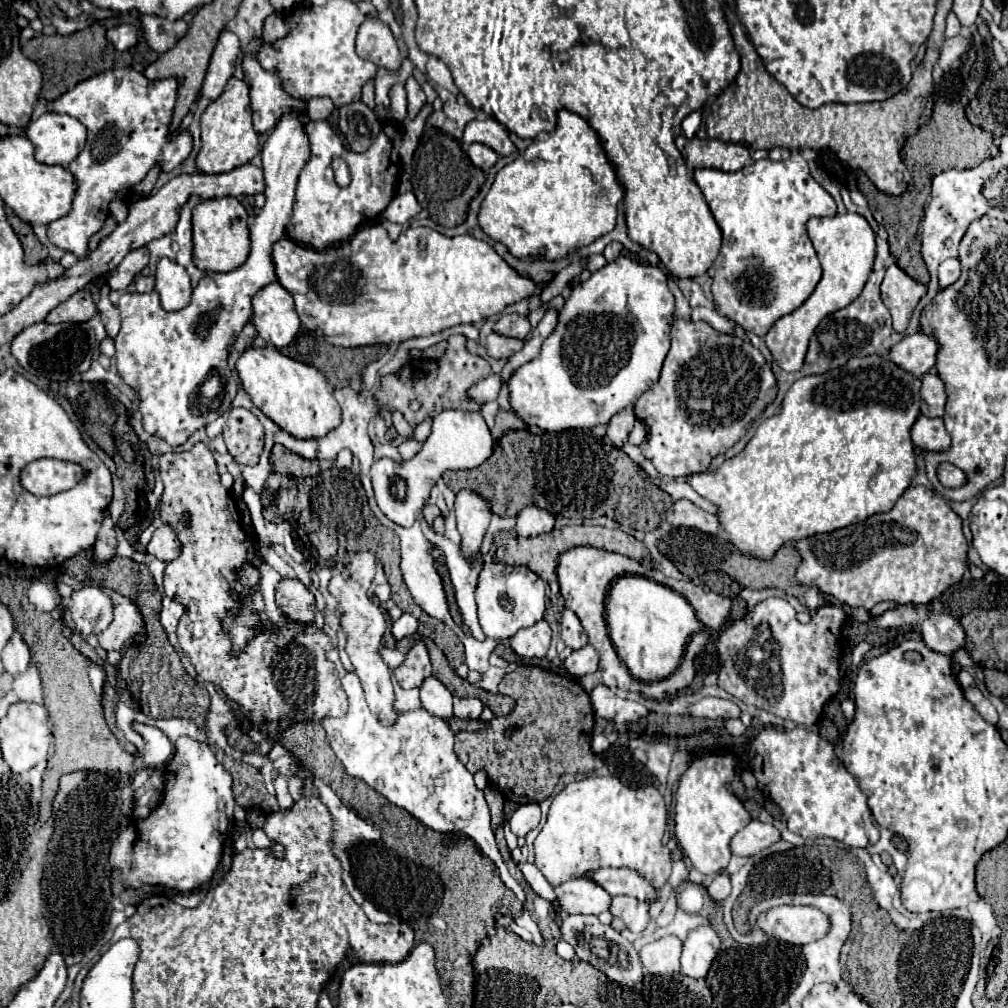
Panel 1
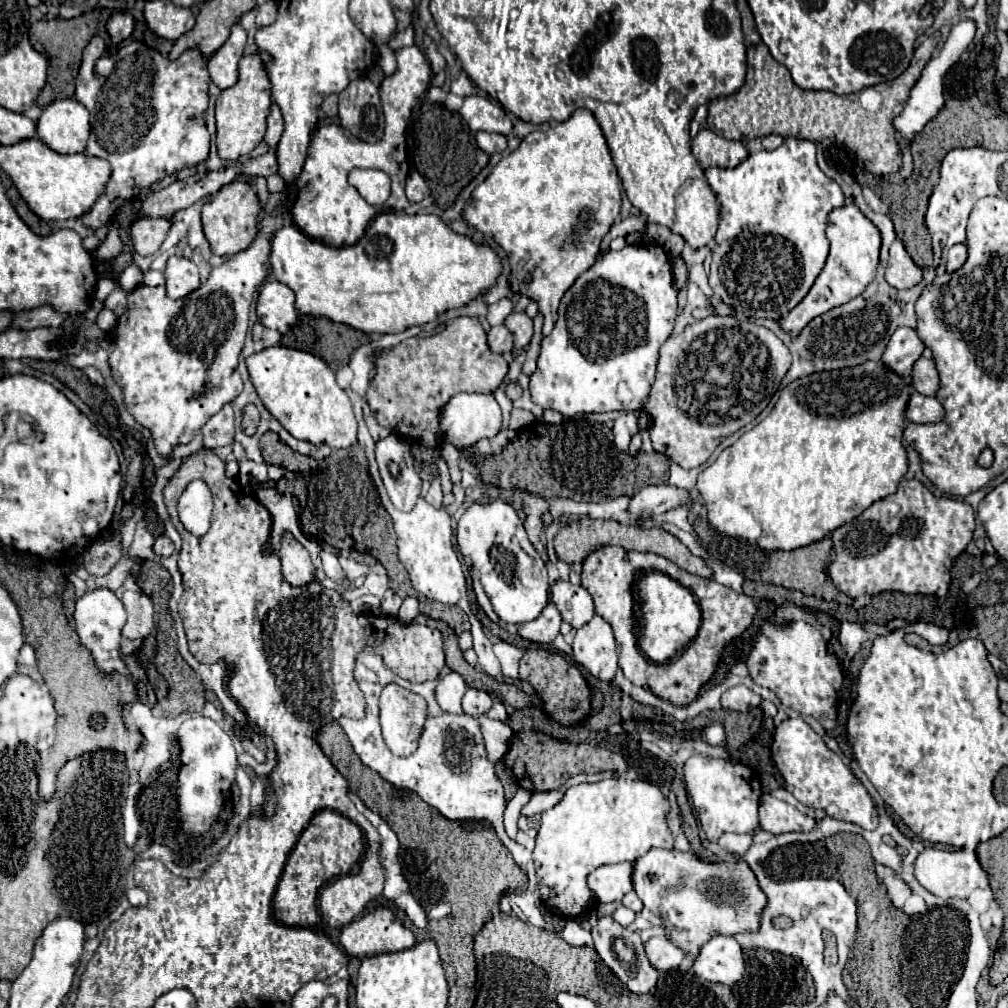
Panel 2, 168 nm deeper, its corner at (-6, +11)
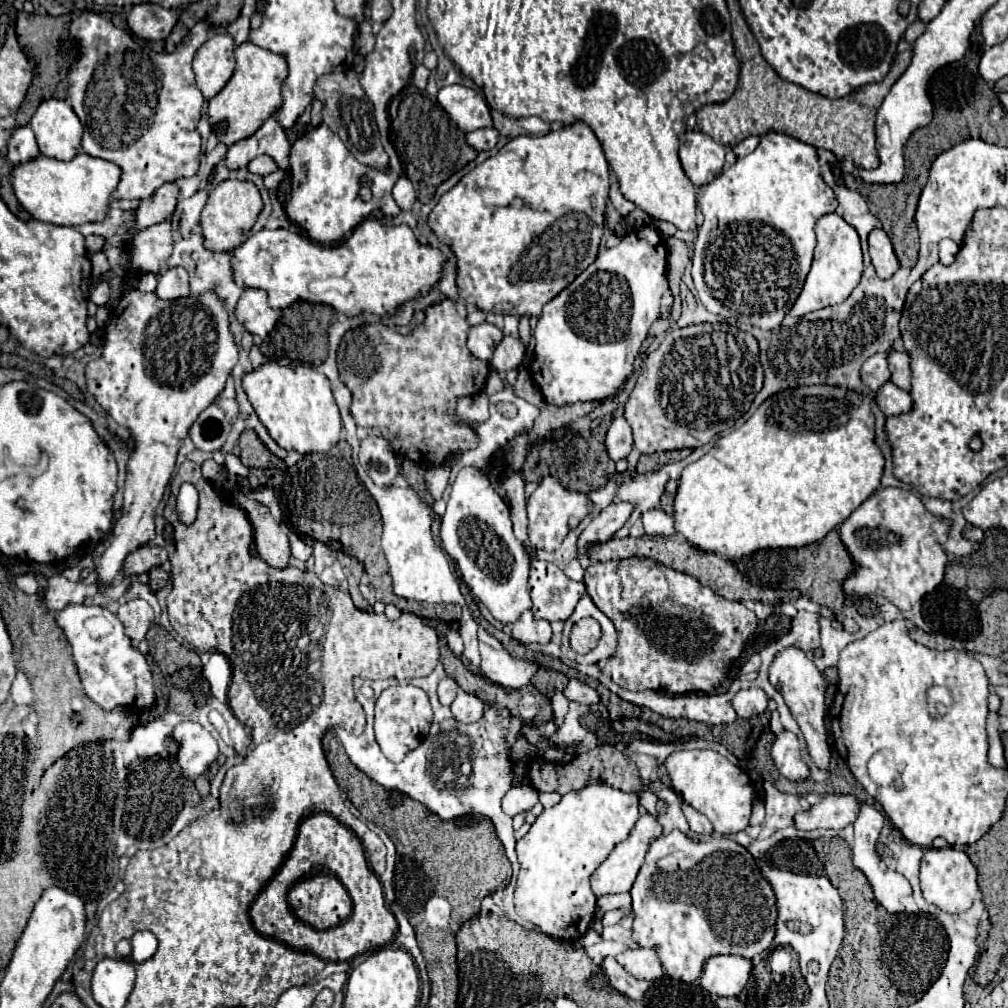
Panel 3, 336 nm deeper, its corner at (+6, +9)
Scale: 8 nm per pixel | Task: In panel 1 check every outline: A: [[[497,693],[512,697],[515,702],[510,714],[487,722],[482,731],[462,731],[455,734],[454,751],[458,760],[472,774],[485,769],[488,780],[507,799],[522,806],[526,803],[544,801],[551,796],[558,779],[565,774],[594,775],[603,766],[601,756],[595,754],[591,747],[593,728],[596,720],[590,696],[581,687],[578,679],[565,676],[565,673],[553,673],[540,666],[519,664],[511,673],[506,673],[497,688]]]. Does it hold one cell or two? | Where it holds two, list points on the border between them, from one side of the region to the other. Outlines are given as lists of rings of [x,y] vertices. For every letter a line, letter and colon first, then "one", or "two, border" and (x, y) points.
A: one

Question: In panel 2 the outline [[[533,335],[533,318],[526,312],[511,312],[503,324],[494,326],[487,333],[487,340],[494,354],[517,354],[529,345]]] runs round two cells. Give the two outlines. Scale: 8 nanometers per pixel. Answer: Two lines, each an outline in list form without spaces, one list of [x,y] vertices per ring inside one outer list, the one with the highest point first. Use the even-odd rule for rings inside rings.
[[[513,311],[503,323],[514,336],[514,354],[519,353],[529,345],[533,335],[533,318],[530,318],[526,312]]]
[[[503,324],[494,326],[487,333],[487,340],[494,354],[503,355],[505,353],[513,353],[514,336],[512,332]]]

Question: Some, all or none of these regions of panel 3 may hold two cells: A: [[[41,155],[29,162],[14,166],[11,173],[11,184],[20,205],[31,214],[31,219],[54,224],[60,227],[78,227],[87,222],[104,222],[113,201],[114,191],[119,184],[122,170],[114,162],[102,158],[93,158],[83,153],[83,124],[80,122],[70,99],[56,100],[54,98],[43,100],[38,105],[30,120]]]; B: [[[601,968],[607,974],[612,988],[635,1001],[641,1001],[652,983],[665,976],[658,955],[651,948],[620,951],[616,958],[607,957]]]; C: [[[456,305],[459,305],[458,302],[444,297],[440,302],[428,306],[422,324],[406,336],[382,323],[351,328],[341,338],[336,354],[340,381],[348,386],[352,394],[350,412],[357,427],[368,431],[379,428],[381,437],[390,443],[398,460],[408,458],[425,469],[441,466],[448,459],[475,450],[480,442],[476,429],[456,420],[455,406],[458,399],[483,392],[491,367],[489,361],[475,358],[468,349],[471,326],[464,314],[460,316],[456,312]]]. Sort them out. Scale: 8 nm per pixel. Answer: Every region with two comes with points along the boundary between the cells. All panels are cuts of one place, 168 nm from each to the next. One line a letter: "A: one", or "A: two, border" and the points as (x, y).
A: two, border (81, 152), (68, 161), (40, 155)
B: two, border (615, 958), (634, 976), (652, 982)
C: one

